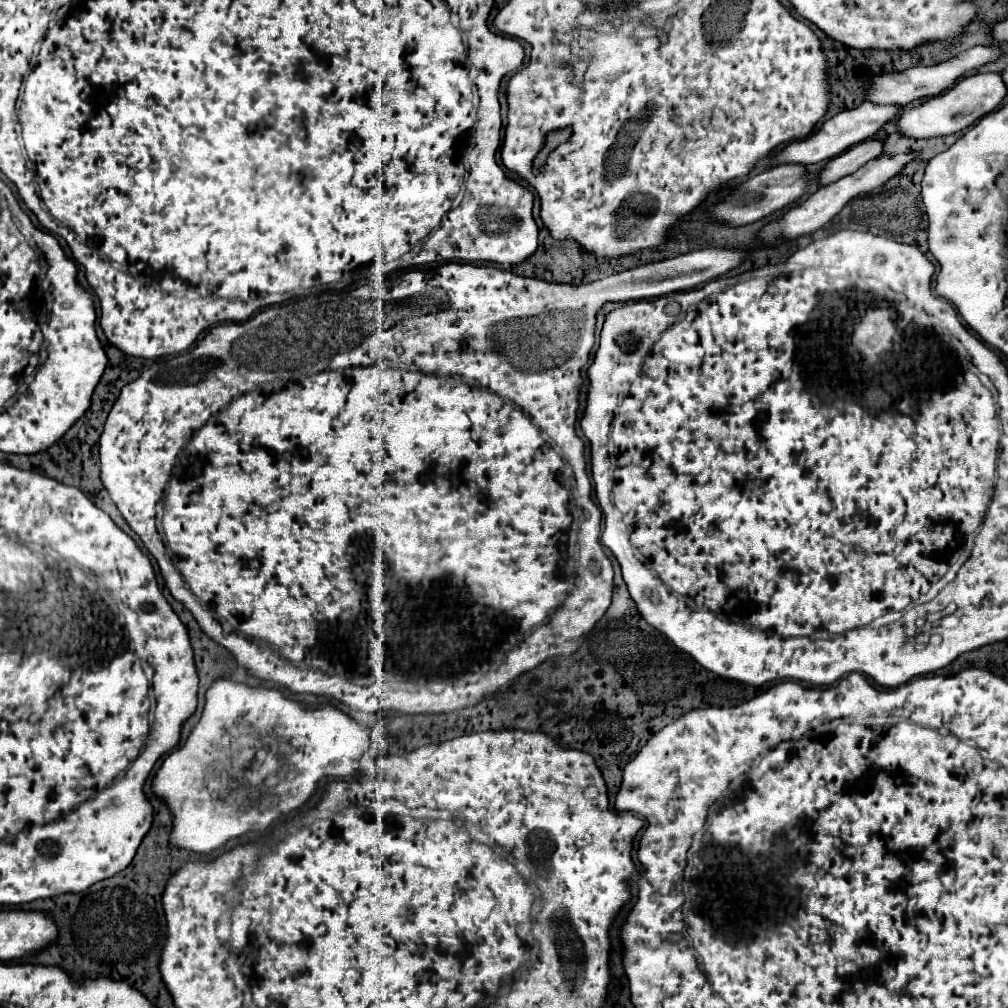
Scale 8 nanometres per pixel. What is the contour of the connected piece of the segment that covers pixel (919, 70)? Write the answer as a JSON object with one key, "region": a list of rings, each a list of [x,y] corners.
{"region":[[[977,45],[977,47],[971,47],[955,57],[951,57],[949,61],[943,61],[943,63],[937,63],[933,67],[911,67],[907,71],[901,71],[901,73],[887,73],[887,75],[881,75],[881,77],[875,77],[869,91],[867,91],[867,99],[873,101],[873,103],[879,103],[879,105],[891,105],[891,103],[897,103],[897,105],[909,105],[917,99],[923,99],[923,97],[935,97],[943,91],[947,91],[949,87],[955,85],[955,81],[965,75],[967,71],[971,69],[979,69],[995,59],[999,59],[1001,55],[1001,49],[995,47],[995,45]]]}

